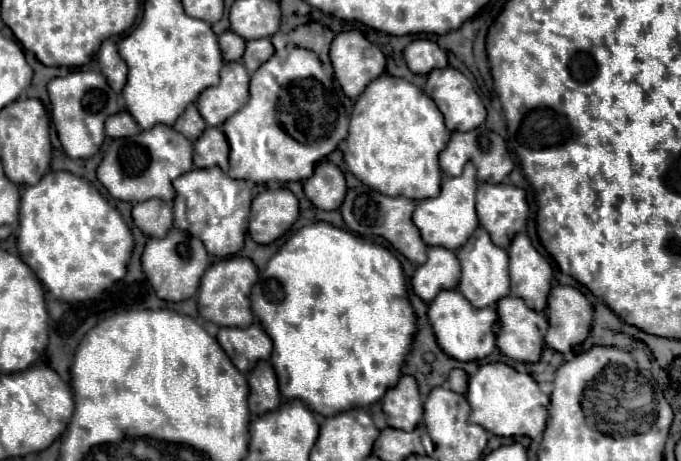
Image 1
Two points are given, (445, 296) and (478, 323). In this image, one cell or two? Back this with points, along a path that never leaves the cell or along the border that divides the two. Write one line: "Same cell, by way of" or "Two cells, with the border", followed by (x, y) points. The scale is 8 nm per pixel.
Same cell, by way of (465, 312)

